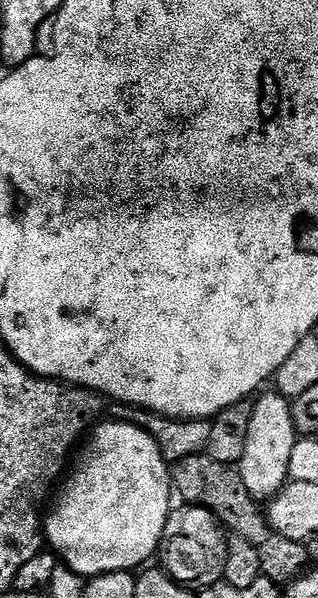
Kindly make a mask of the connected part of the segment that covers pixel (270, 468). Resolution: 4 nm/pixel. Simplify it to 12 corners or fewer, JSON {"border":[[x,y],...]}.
{"border":[[286,397],[253,405],[239,471],[258,501],[289,480],[299,438]]}

